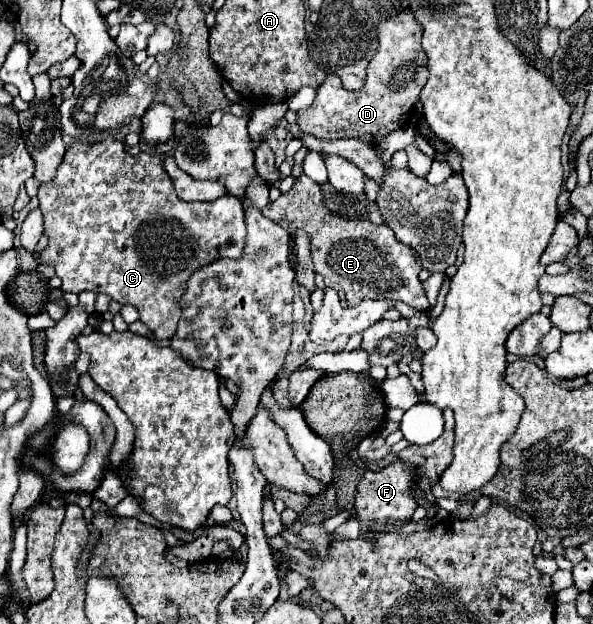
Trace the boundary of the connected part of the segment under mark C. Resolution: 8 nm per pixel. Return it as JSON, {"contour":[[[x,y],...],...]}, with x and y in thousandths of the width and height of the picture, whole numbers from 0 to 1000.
{"contour":[[[182,218],[162,228],[125,228],[111,237],[94,282],[67,295],[64,321],[74,343],[81,394],[67,407],[71,423],[84,423],[105,449],[108,468],[162,465],[182,471],[199,487],[223,487],[236,500],[236,513],[270,542],[287,542],[297,532],[304,494],[297,484],[310,471],[314,449],[324,433],[364,413],[405,413],[415,394],[415,365],[408,327],[398,314],[374,314],[361,324],[310,324],[297,314],[283,285],[273,250],[266,247],[216,247],[196,221]]]}

